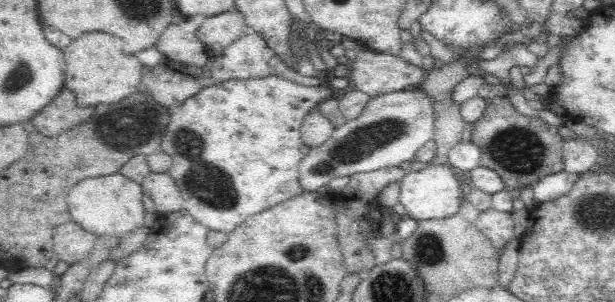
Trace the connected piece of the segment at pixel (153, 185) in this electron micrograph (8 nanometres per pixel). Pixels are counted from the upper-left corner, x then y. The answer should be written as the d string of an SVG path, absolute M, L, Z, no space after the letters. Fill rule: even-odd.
M151 172L141 182L141 187L143 194L153 200L158 212L168 213L183 208L183 196L170 173Z

